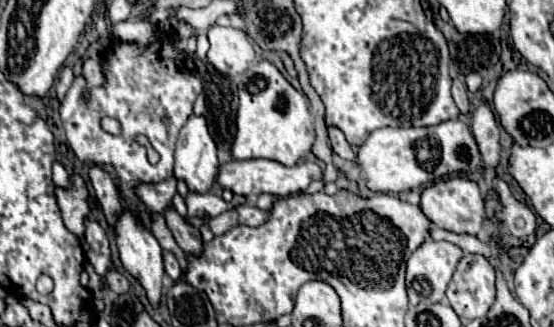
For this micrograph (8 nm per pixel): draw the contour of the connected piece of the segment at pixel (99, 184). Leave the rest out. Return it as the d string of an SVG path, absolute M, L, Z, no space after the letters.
M93 164L89 168L89 178L91 178L91 184L95 188L95 196L105 212L105 218L113 226L115 218L119 216L119 210L123 208L119 202L119 196L117 196L117 186L115 186L111 174L99 164Z

